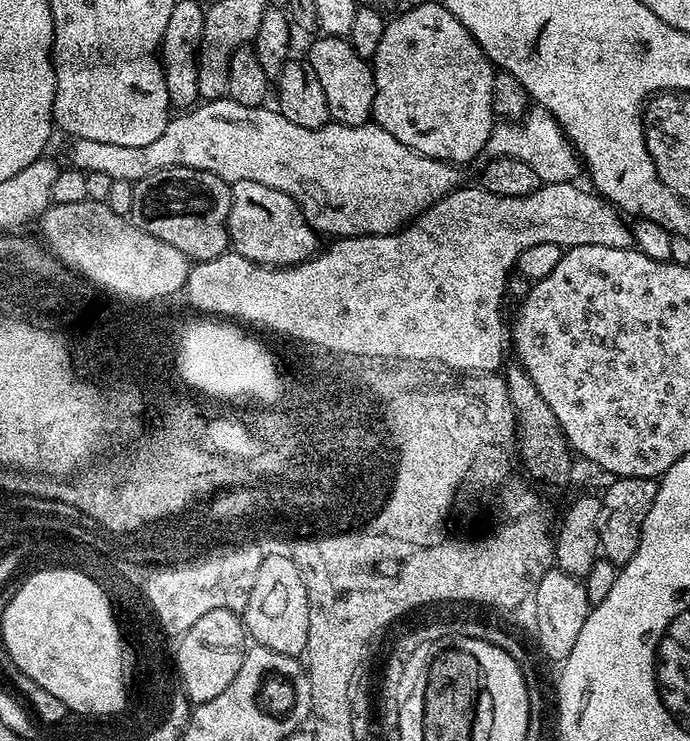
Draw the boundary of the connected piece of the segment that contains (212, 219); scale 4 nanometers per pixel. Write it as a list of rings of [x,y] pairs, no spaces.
[[[167,168],[150,174],[150,178],[142,178],[133,184],[133,208],[131,219],[146,234],[158,238],[162,242],[170,242],[182,254],[186,254],[189,261],[199,262],[212,260],[221,256],[229,247],[228,239],[228,215],[230,214],[230,198],[232,189],[229,181],[218,178],[206,170],[194,170],[193,168]]]

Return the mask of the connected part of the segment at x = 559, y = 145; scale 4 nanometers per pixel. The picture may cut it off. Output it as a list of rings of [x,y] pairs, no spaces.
[[[539,106],[529,107],[518,120],[497,123],[488,138],[486,152],[489,157],[505,156],[526,162],[526,166],[534,170],[537,181],[545,184],[566,184],[575,181],[576,175],[582,172],[582,161],[572,141],[560,129],[560,123]]]

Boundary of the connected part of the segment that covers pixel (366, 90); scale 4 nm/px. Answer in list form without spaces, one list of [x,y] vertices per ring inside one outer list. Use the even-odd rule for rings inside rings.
[[[321,35],[308,48],[306,63],[312,67],[314,74],[318,74],[318,83],[326,94],[328,115],[337,124],[358,126],[367,124],[372,120],[372,107],[374,106],[374,78],[372,66],[363,60],[354,50],[354,46],[343,36]]]

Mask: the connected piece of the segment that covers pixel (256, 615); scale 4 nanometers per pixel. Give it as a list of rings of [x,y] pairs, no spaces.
[[[287,554],[265,555],[258,566],[258,578],[254,578],[254,590],[242,613],[244,626],[249,637],[252,636],[261,648],[269,648],[278,654],[299,657],[304,652],[306,638],[310,630],[310,606],[306,598],[306,586],[298,566]]]

